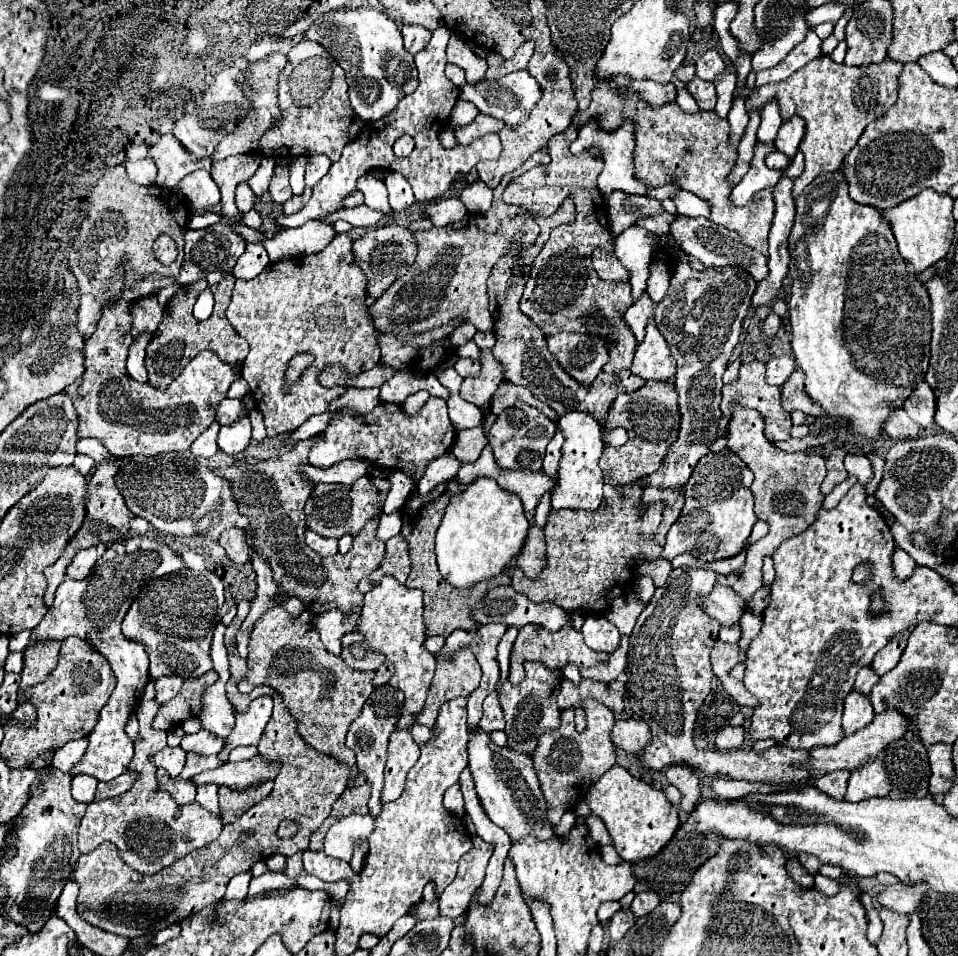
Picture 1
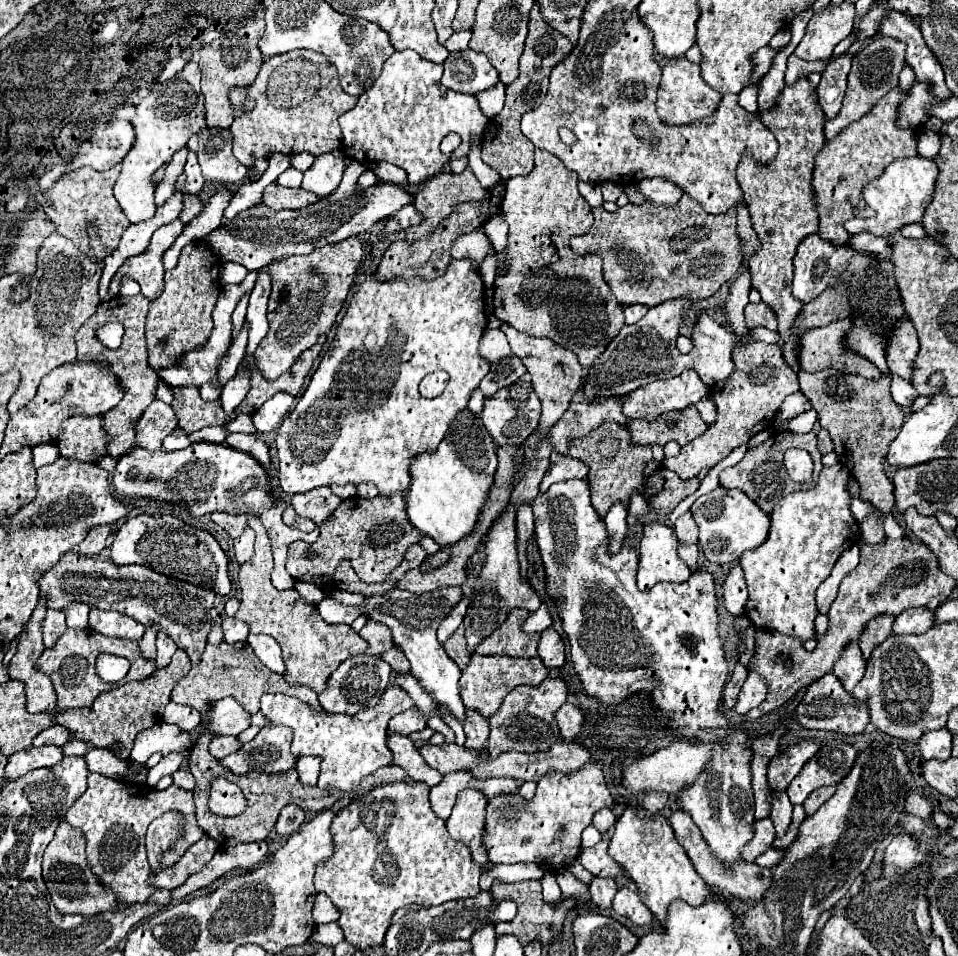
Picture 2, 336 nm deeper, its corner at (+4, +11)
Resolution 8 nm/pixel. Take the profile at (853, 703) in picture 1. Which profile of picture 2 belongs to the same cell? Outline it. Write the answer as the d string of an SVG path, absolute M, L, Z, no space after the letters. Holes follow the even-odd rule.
M851 641L845 645L845 649L841 651L839 659L833 665L833 673L849 691L857 685L857 681L861 681L861 677L865 675L865 659L857 649L857 643Z

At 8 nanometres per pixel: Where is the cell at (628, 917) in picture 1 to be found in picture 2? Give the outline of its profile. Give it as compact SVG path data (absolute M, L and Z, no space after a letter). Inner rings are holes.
M593 877L593 881L589 883L589 893L595 905L611 907L611 901L617 893L617 885L611 877Z

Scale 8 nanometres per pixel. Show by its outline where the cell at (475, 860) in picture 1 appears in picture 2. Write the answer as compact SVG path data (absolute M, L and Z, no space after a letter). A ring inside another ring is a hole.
M545 679L539 685L521 685L515 687L501 703L501 707L489 717L489 739L487 739L487 751L489 757L499 757L505 751L523 751L523 753L535 753L535 751L543 751L549 749L551 745L555 745L557 739L557 723L553 721L553 713L567 701L567 685L561 679Z

